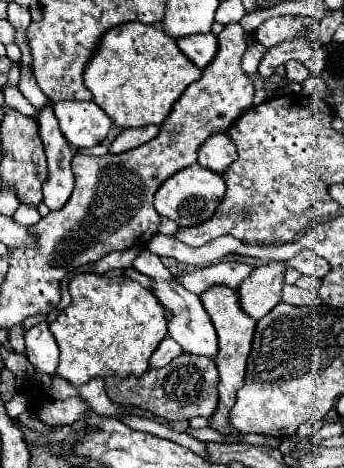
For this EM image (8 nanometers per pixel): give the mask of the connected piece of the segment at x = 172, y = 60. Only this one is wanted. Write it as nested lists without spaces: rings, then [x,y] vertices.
[[[127,22],[115,26],[101,38],[101,46],[97,46],[97,54],[93,54],[85,70],[85,86],[91,90],[93,102],[107,112],[115,126],[159,126],[183,90],[199,76],[201,68],[177,48],[175,40],[165,34],[161,22]]]

